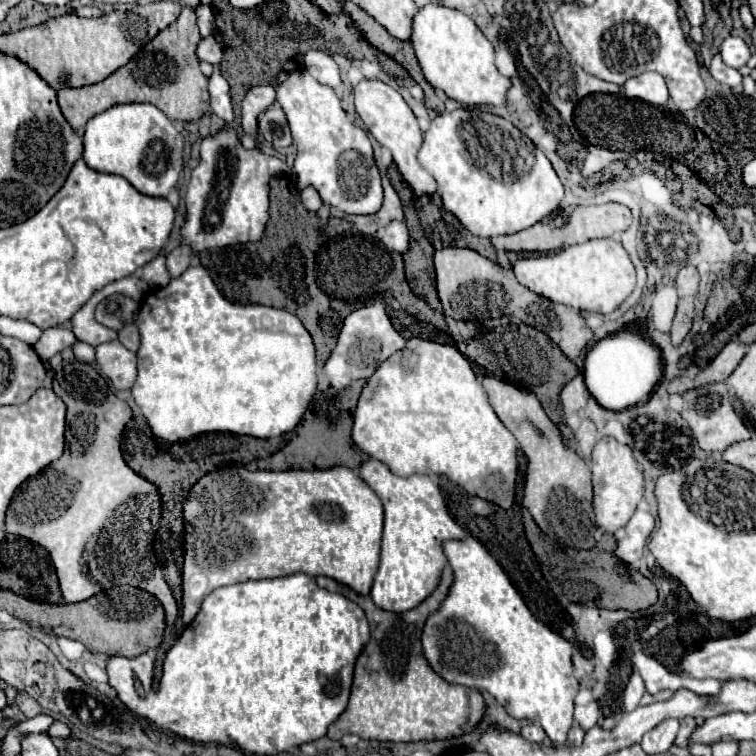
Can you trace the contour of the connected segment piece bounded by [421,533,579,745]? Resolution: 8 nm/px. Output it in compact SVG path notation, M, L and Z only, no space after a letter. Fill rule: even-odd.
M467 533L463 539L445 541L443 551L453 569L453 585L441 607L429 615L423 625L421 643L429 667L449 683L491 693L511 717L529 719L531 723L541 725L553 745L565 745L567 731L573 723L573 697L579 689L571 663L573 645L531 615L501 565L473 535Z

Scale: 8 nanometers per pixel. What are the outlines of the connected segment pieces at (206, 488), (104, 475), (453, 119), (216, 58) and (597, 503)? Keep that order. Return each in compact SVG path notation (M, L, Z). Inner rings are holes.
M233 467L209 471L189 491L183 503L185 555L183 555L183 611L181 619L191 623L205 595L223 585L247 579L285 577L291 573L327 575L367 595L379 565L383 531L383 507L375 491L349 467L331 469L289 469L289 471L249 471Z
M81 361L67 363L55 373L53 391L67 405L65 451L49 467L21 483L9 503L5 529L39 543L51 553L59 587L67 603L79 603L103 589L127 583L153 593L161 601L165 607L165 631L171 631L179 609L151 551L151 541L159 529L161 519L161 499L155 485L129 469L121 455L121 433L133 415L131 407L115 397L105 377L95 373L93 365Z
M459 107L449 113L439 113L431 121L429 131L423 135L423 145L419 149L419 163L435 177L439 185L439 195L443 199L443 207L447 211L451 211L473 235L495 237L495 235L517 233L521 229L535 225L547 213L557 209L559 203L563 201L563 183L559 181L551 161L537 149L533 163L533 149L537 149L533 141L525 133L521 133L511 121L487 113L479 107Z
M209 35L209 37L201 39L197 45L197 57L211 65L219 65L223 61L223 47L221 47L219 37Z
M603 437L597 441L591 453L591 473L593 473L593 511L595 523L607 533L615 533L617 529L625 527L631 519L637 503L643 497L643 473L637 469L633 459L633 451L619 443L613 437Z

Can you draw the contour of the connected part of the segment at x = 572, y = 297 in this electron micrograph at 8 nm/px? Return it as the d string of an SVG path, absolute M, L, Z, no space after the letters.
M589 239L559 251L521 257L515 261L513 271L517 281L537 295L543 295L555 303L597 313L611 313L617 309L635 287L635 267L629 253L615 239Z

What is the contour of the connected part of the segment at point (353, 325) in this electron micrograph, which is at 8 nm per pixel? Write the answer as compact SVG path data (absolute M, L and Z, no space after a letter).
M375 301L371 305L365 305L353 313L349 313L343 321L337 347L333 349L331 357L327 359L323 373L329 379L329 383L337 389L345 389L353 379L367 379L373 375L373 371L395 351L405 347L405 339L395 331L389 315L385 313L385 307L381 301Z

